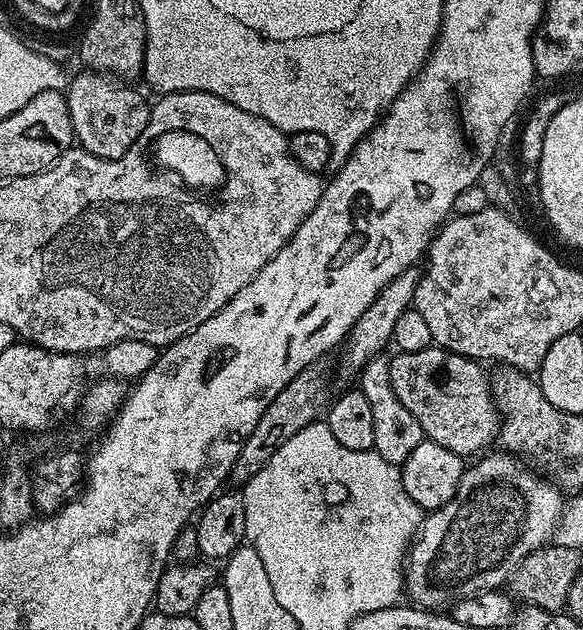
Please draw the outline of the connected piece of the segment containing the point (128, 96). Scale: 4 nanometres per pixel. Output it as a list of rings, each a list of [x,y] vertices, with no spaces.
[[[104,72],[85,73],[89,74],[77,74],[70,82],[68,79],[67,93],[65,94],[65,103],[71,116],[73,137],[76,145],[80,147],[80,149],[91,152],[100,158],[122,158],[131,148],[131,144],[135,144],[135,140],[139,140],[143,128],[147,128],[151,109],[150,103],[148,101],[145,103],[144,96],[141,95],[139,91],[132,90],[132,88],[129,87],[132,85],[126,84],[116,77]]]

